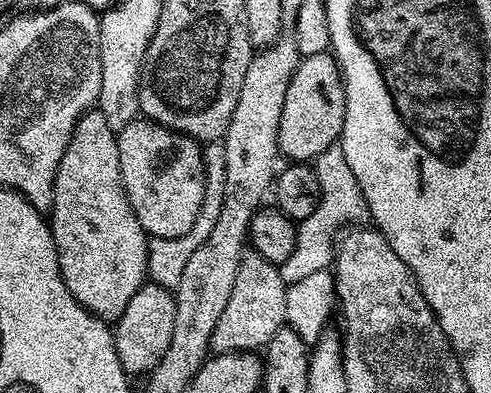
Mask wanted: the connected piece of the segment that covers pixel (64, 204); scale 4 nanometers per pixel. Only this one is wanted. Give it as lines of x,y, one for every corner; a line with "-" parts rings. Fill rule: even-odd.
91,108
80,116
80,120
72,132
72,140
68,140
68,148
64,148
64,156
56,168
54,206
48,212
48,221
50,223
50,231
54,234
54,243
58,249
60,272
62,273
62,279
68,288
68,292
72,292
72,296
77,302
88,312
95,314
97,318
103,320
117,320
124,312
124,308
128,308
128,300
132,300
132,296
136,296
138,289
147,281
148,275
146,273
146,265
148,264
148,235
146,229
140,224
140,220
136,220
136,216
132,212
130,202
126,199
126,193
122,187
120,156
118,155
118,135
112,128
108,128
108,120
104,120
104,112
100,112
96,108

